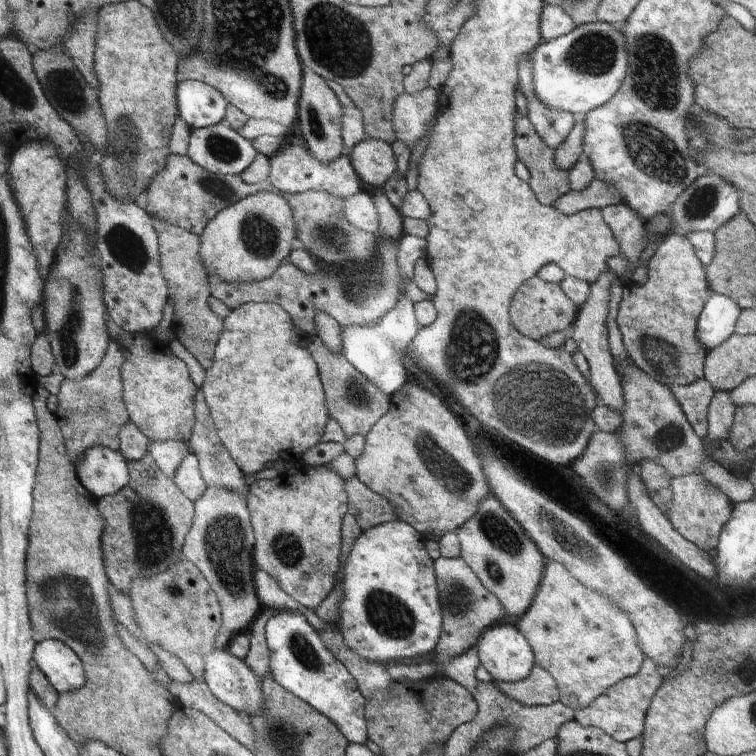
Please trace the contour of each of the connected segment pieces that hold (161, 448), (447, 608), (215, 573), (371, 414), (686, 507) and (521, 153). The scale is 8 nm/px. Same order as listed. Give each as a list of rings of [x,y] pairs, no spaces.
[[[150,441],[148,453],[153,456],[159,469],[173,480],[179,464],[182,464],[182,460],[188,456],[189,450],[187,443],[180,441]]]
[[[441,556],[433,562],[433,567],[443,618],[442,632],[434,647],[437,660],[435,663],[444,663],[466,653],[469,648],[475,646],[479,636],[487,628],[500,622],[507,615],[507,612],[497,596],[492,595],[487,590],[475,572],[461,557],[447,559]]]
[[[268,466],[257,475],[242,474],[245,482],[243,493],[211,486],[193,502],[195,515],[182,547],[184,560],[192,561],[199,568],[218,597],[223,621],[217,647],[225,647],[226,638],[245,632],[245,625],[252,622],[262,609],[253,579],[255,534],[247,507],[247,494],[256,479],[273,479],[280,473]]]
[[[316,335],[310,340],[307,349],[319,370],[329,418],[341,424],[347,438],[352,435],[366,436],[374,424],[388,412],[389,396],[383,393],[371,380],[368,380],[365,374],[352,366],[343,353],[335,353],[327,349],[327,346],[316,338]]]
[[[699,473],[683,477],[670,477],[669,485],[673,494],[667,509],[671,525],[684,537],[707,553],[716,549],[723,526],[730,520],[733,502],[716,486],[706,482]]]
[[[518,110],[515,112],[515,124],[514,144],[516,144],[518,161],[523,162],[530,173],[527,183],[530,185],[538,202],[550,207],[557,198],[564,196],[564,194],[570,191],[569,171],[563,171],[555,166],[553,161],[555,149],[551,149],[543,141],[543,138],[538,136],[530,119],[518,112]]]

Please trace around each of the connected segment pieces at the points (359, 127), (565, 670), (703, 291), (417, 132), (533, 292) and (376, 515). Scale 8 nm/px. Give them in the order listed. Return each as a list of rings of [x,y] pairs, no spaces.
[[[324,79],[326,84],[334,91],[342,105],[342,138],[348,148],[355,147],[359,142],[368,138],[364,132],[363,118],[358,107],[350,100],[344,89],[334,81]]]
[[[546,561],[540,586],[530,608],[522,615],[517,627],[530,643],[535,662],[554,677],[559,701],[572,710],[587,707],[594,698],[603,695],[608,687],[616,684],[616,681],[634,676],[644,660],[629,616],[605,596],[579,583],[563,564],[556,561]]]
[[[666,235],[646,266],[646,284],[625,281],[624,292],[615,316],[623,343],[633,364],[663,385],[687,385],[703,377],[707,350],[697,338],[697,322],[706,301],[715,293],[707,282],[706,269],[686,236]]]
[[[432,87],[418,94],[406,92],[394,101],[392,124],[395,138],[402,141],[410,150],[412,145],[427,135],[427,124],[438,112],[439,93]]]
[[[538,275],[522,284],[516,291],[509,308],[509,317],[511,323],[516,326],[516,330],[535,341],[539,341],[546,334],[558,331],[566,332],[571,329],[577,313],[578,308],[575,302],[564,294],[558,283],[546,282]]]
[[[356,475],[345,482],[345,491],[349,500],[347,512],[354,516],[362,530],[399,520],[393,504],[362,484]]]

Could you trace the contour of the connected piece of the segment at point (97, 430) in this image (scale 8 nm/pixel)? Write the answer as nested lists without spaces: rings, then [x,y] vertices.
[[[115,341],[106,347],[102,362],[81,379],[64,378],[57,394],[58,410],[55,412],[61,428],[67,455],[76,464],[78,456],[86,449],[105,446],[119,450],[118,431],[129,420],[123,401],[122,366],[126,362],[121,349]]]

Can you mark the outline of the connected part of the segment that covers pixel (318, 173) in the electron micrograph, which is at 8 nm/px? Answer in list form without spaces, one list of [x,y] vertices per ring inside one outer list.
[[[287,138],[286,144],[268,158],[271,165],[267,180],[279,191],[292,194],[309,190],[324,191],[341,199],[347,199],[360,190],[360,177],[354,170],[348,155],[340,155],[330,162],[321,163],[308,148],[291,144]]]

